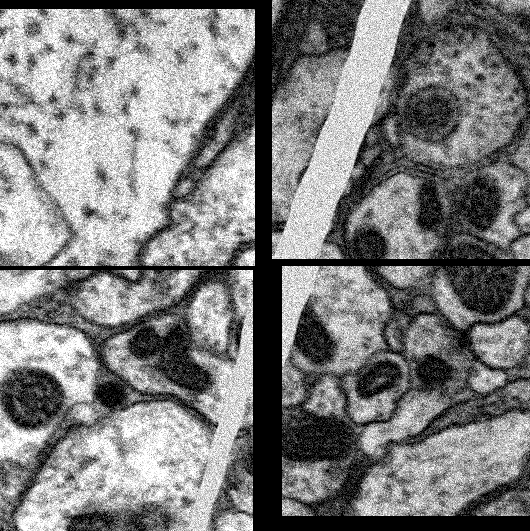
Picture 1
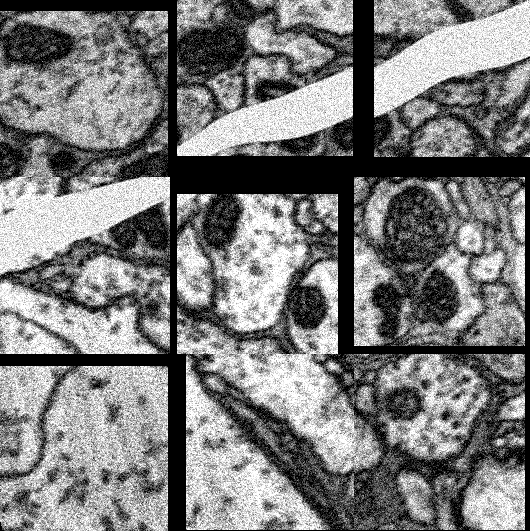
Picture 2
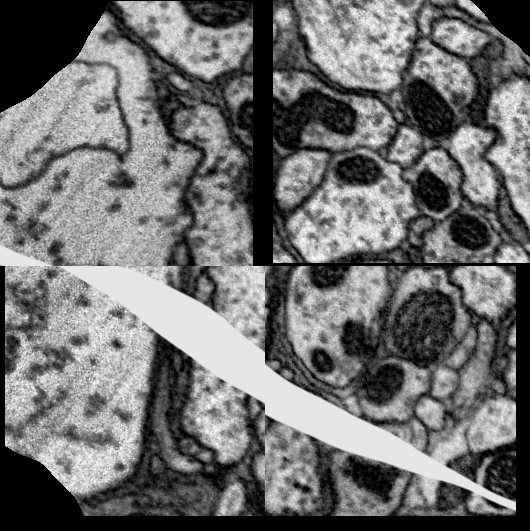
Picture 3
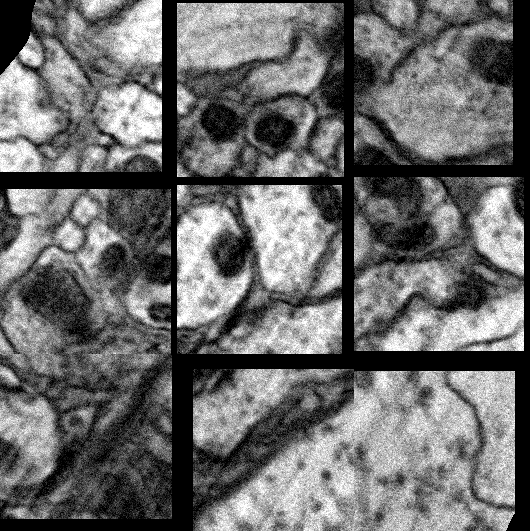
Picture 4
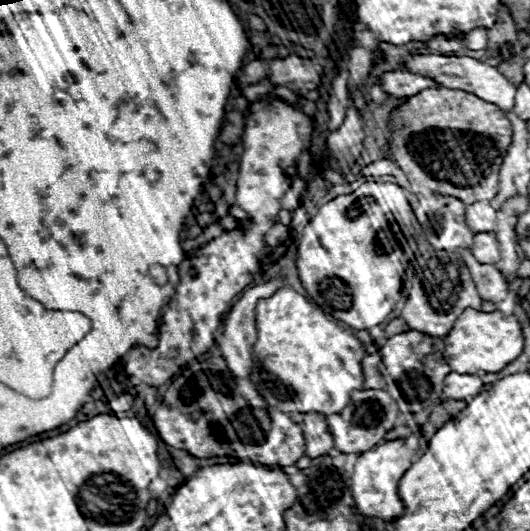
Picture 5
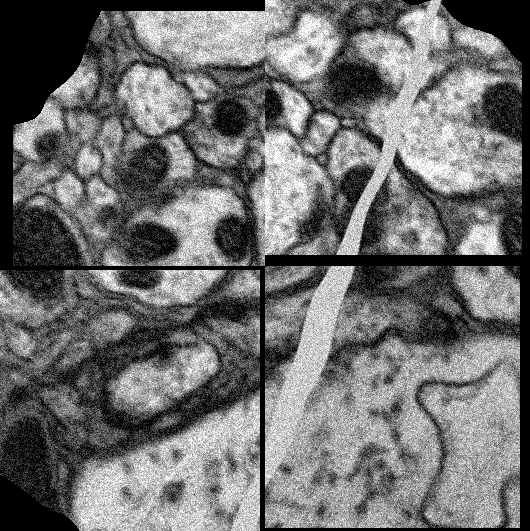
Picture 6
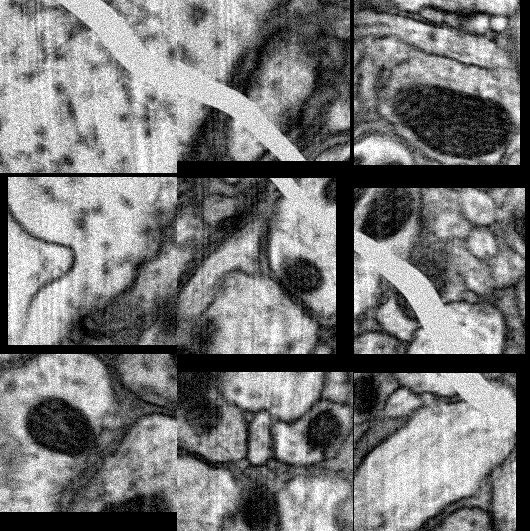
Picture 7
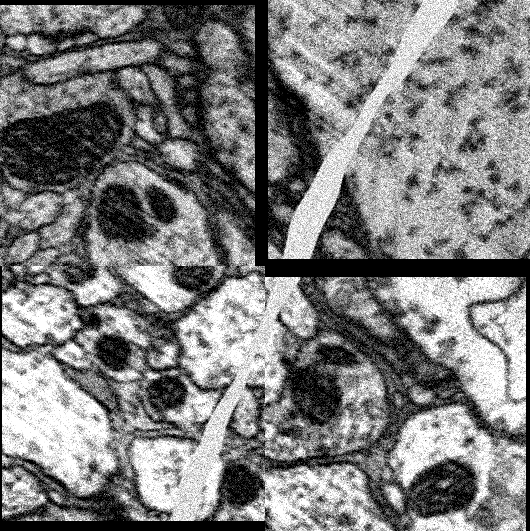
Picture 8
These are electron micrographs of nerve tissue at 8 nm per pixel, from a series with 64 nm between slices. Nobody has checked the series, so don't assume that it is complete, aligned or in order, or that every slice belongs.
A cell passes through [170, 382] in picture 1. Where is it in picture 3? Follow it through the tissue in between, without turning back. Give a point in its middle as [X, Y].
[293, 109]

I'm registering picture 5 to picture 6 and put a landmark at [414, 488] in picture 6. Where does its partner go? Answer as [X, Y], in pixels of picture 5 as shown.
[20, 250]

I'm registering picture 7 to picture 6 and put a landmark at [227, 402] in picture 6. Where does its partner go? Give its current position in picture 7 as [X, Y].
[197, 132]

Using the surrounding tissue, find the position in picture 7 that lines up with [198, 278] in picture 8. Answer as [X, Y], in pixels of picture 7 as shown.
[301, 282]

